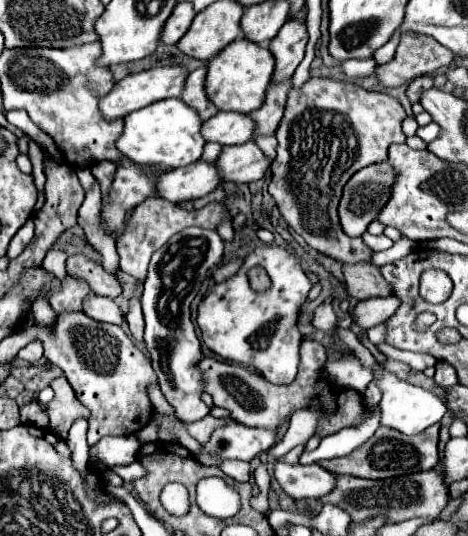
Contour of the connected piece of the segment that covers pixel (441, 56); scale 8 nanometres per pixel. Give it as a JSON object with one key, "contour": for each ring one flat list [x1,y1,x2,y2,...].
{"contour":[[404,33,396,49,396,57,386,65,378,65,376,75,386,89,400,87,414,77,434,75,450,67,452,59,452,51,438,45,434,37]]}

